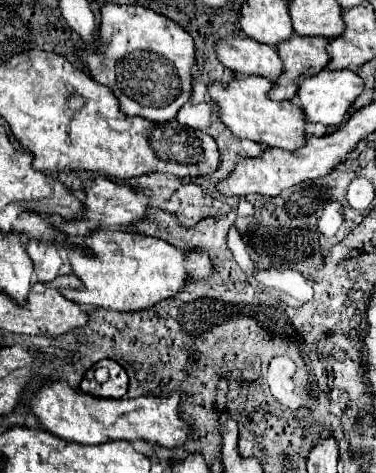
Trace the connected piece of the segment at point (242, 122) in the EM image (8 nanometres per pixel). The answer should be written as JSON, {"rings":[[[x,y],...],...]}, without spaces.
{"rings":[[[236,76],[230,84],[212,84],[210,96],[218,102],[218,112],[222,122],[232,130],[236,138],[246,138],[262,142],[266,146],[276,146],[284,150],[298,150],[306,146],[306,116],[302,108],[290,100],[274,102],[268,98],[268,92],[274,88],[274,82],[262,76]]]}

